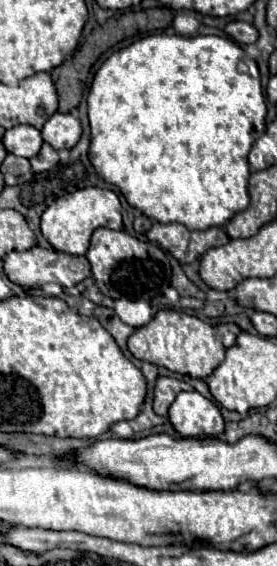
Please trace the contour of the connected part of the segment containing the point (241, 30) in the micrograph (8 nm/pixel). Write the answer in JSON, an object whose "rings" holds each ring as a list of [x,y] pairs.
{"rings":[[[237,20],[229,22],[225,26],[225,32],[227,32],[227,36],[231,36],[239,44],[253,44],[259,38],[259,32],[255,30],[255,26],[251,26],[247,22],[237,22]]]}

